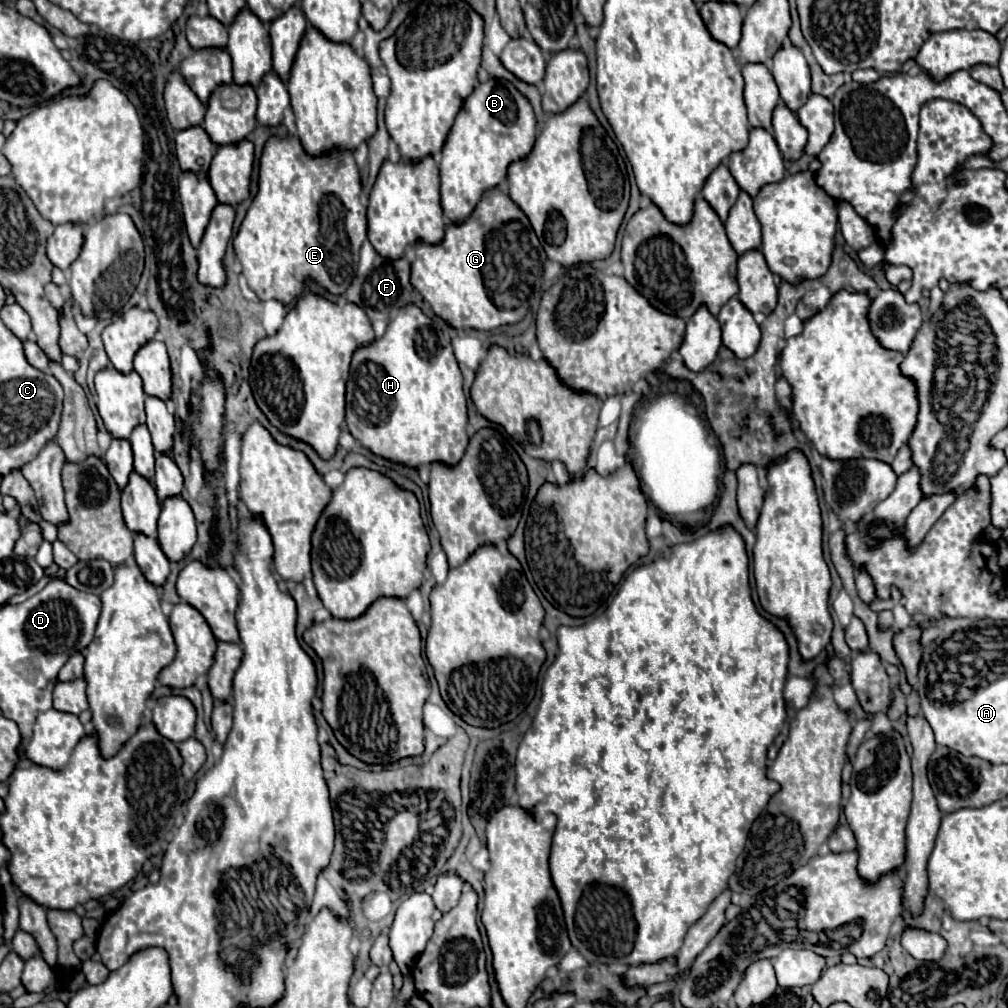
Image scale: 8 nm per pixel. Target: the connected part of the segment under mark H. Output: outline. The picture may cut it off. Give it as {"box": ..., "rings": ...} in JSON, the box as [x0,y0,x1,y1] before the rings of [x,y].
{"box":[347,305,469,469],"rings":[[[407,305],[407,307],[399,309],[399,315],[387,327],[387,333],[381,339],[375,339],[369,347],[357,349],[355,355],[353,355],[351,375],[349,375],[349,381],[347,381],[347,429],[349,429],[349,433],[363,447],[367,447],[371,453],[375,453],[375,455],[379,455],[379,457],[383,457],[387,461],[419,469],[421,465],[431,465],[431,463],[443,463],[447,467],[455,467],[461,461],[461,457],[463,457],[463,453],[467,449],[467,443],[469,443],[465,427],[467,427],[467,399],[465,399],[465,393],[463,393],[463,377],[461,377],[459,365],[455,361],[455,355],[453,355],[449,339],[441,331],[437,331],[433,319],[423,315],[423,311],[419,307]]]}

